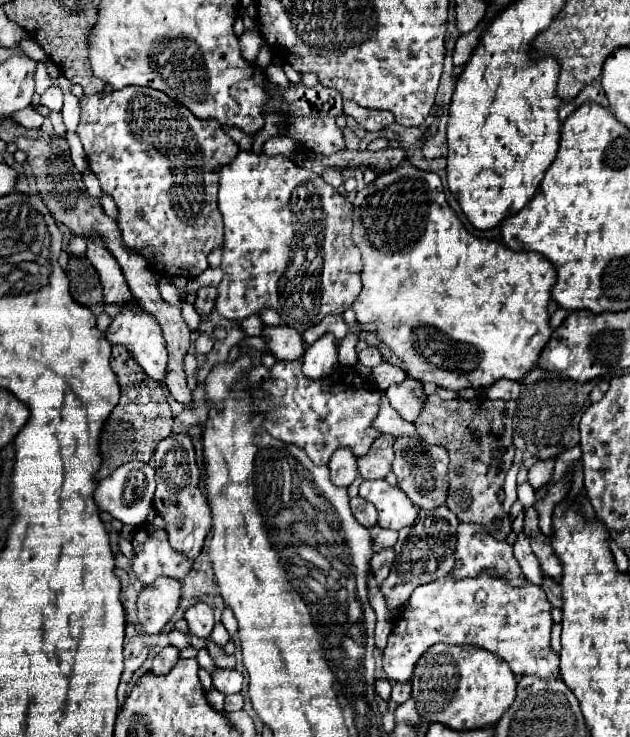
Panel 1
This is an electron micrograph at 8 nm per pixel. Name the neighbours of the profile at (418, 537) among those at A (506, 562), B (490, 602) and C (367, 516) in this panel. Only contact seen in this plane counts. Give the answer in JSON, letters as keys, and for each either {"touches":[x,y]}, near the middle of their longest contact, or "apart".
{"A":{"touches":[455,547]},"B":{"touches":[424,584]},"C":"apart"}

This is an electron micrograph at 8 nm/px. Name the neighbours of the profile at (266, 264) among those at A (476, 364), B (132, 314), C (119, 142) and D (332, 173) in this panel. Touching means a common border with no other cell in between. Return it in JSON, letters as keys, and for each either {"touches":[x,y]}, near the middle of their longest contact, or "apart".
{"A":{"touches":[358,250]},"B":"apart","C":{"touches":[217,194]},"D":{"touches":[327,182]}}

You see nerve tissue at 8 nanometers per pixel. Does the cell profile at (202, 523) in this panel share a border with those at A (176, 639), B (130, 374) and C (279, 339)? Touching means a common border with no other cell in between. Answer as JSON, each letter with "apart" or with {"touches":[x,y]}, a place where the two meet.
{"A":"apart","B":{"touches":[158,443]},"C":"apart"}

